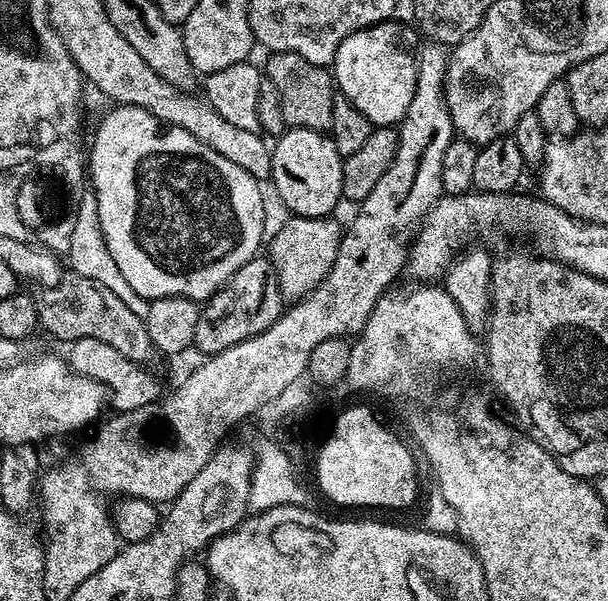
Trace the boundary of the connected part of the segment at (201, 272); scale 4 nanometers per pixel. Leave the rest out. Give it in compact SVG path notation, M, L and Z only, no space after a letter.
M135 105L112 109L95 131L90 153L88 149L88 181L96 195L108 251L112 251L116 267L128 279L128 287L147 302L161 297L187 297L205 303L244 263L259 256L261 245L263 248L262 232L266 229L263 186L244 167L236 167L236 163L212 151L212 147L200 143L188 131L163 125Z

